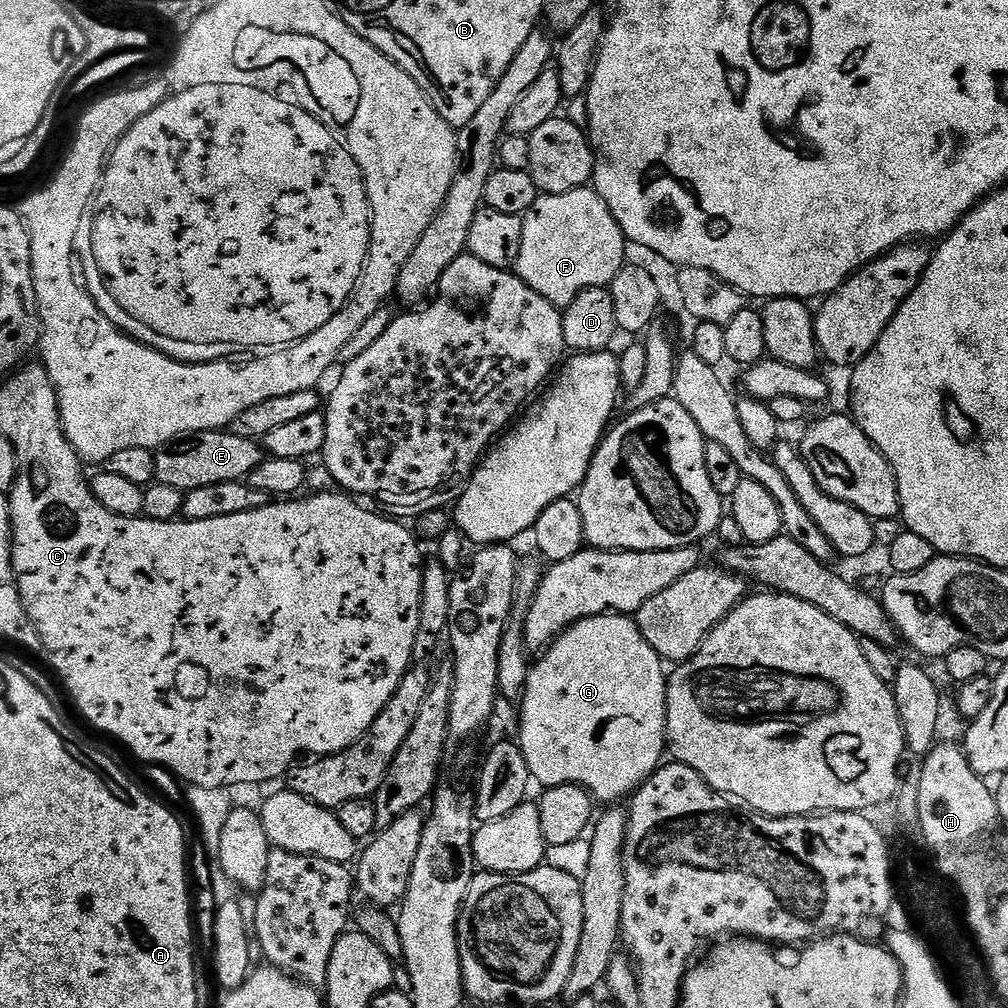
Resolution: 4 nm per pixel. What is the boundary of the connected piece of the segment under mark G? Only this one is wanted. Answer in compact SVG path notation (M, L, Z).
M609 614L607 616L591 616L585 620L579 620L577 624L569 626L568 631L564 632L560 636L556 637L551 644L548 645L546 651L543 653L544 656L540 661L533 663L528 669L528 678L524 686L524 695L522 697L522 705L524 709L520 712L520 737L518 737L518 743L522 754L526 758L526 766L530 770L533 781L544 788L553 788L554 786L562 786L563 784L577 784L579 788L585 788L587 792L591 792L593 797L597 801L608 800L604 802L620 802L620 799L631 797L635 793L637 788L641 788L648 779L656 773L657 768L661 767L662 761L666 756L666 745L668 744L668 676L664 668L666 668L665 661L661 660L660 656L650 646L650 642L646 642L646 638L640 632L640 628L636 625L635 619L628 614Z

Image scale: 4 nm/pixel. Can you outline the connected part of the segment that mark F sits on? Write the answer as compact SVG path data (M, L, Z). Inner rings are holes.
M585 186L566 194L537 195L534 206L524 215L522 250L518 250L517 276L530 290L561 310L578 294L591 288L608 288L626 263L626 241L614 214L595 188Z

